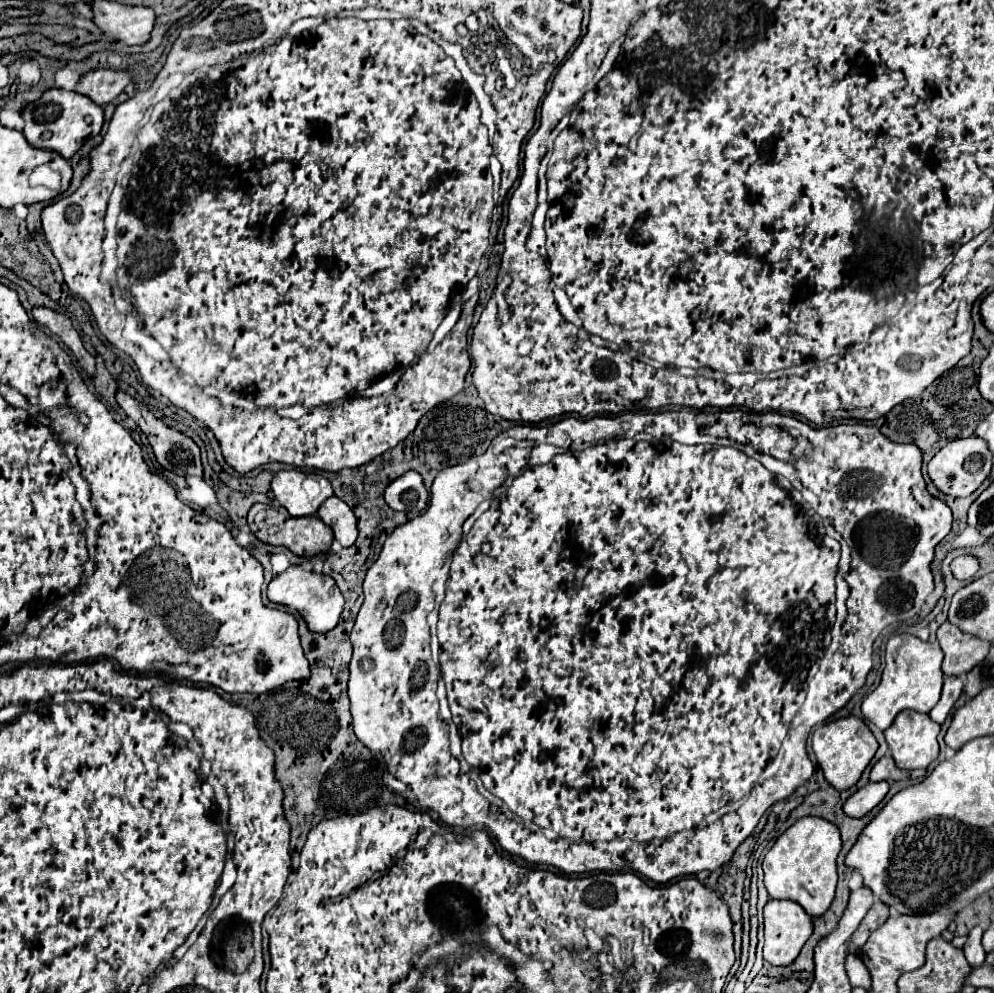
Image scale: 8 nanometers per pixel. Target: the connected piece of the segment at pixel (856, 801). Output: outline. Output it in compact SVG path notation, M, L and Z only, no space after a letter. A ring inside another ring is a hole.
M869 782L865 788L857 790L843 806L843 812L847 816L853 816L853 818L861 818L865 816L871 808L875 808L883 798L885 794L889 792L889 784L887 782Z

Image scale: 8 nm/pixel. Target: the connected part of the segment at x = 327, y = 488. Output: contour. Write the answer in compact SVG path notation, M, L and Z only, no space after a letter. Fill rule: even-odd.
M281 470L281 472L277 472L271 488L273 488L275 498L281 502L281 506L287 508L287 512L293 518L317 514L321 502L325 502L327 498L333 496L333 488L331 488L331 482L327 478L323 478L319 474L307 476L301 470ZM307 478L317 480L319 486L321 486L321 494L315 500L311 500L307 496L305 488L303 488L303 480L307 480Z

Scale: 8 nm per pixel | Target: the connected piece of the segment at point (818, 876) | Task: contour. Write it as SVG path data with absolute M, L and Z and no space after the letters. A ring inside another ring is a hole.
M801 818L787 828L773 848L763 858L765 888L771 898L787 898L797 902L809 916L825 914L835 898L837 886L837 854L841 850L841 836L835 824L823 818Z

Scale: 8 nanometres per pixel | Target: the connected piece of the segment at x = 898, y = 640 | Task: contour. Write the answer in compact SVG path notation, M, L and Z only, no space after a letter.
M895 634L889 638L885 648L885 670L881 684L863 700L861 712L865 718L869 718L879 730L885 730L891 726L895 716L905 710L917 710L917 712L929 712L941 696L943 688L943 650L935 644L923 642L913 634Z

